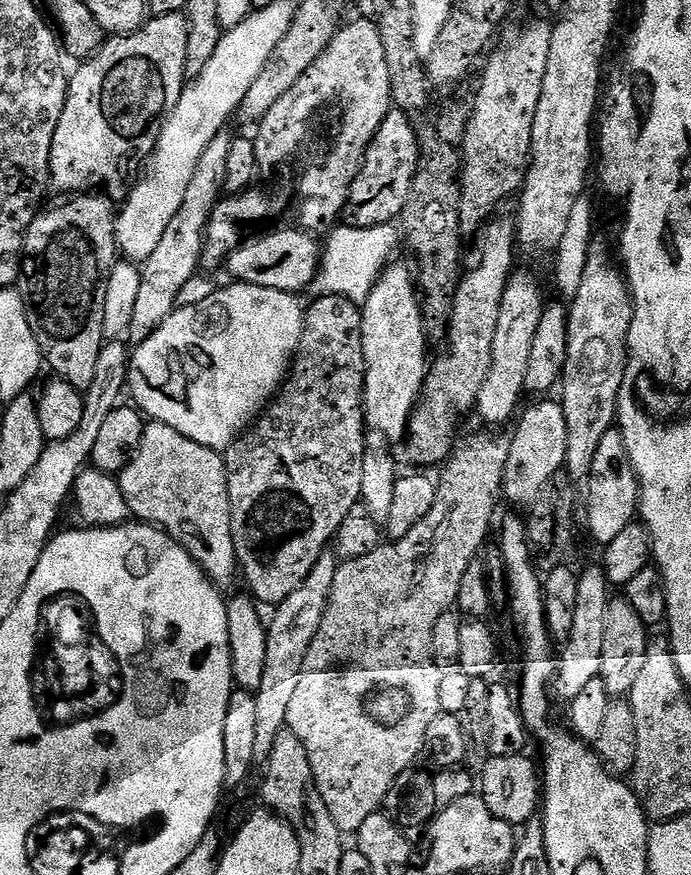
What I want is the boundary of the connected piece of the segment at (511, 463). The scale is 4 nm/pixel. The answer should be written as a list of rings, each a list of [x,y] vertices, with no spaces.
[[[540,398],[537,404],[528,409],[525,407],[515,421],[516,429],[510,432],[502,496],[512,504],[532,504],[535,500],[537,503],[543,497],[550,478],[565,467],[566,414],[559,399],[548,399],[552,398]]]

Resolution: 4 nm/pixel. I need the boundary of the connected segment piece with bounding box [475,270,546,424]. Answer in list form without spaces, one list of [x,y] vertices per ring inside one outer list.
[[[513,271],[502,294],[502,306],[498,310],[498,330],[494,330],[490,374],[486,374],[482,390],[478,390],[478,402],[475,406],[475,411],[480,412],[481,418],[488,424],[504,424],[508,419],[511,421],[521,407],[520,396],[525,395],[524,383],[526,370],[530,366],[530,349],[538,330],[538,322],[542,322],[545,303],[546,297],[535,274]]]

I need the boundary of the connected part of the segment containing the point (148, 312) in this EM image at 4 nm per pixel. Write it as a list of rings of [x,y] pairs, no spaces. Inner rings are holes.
[[[227,131],[219,132],[206,146],[202,158],[198,158],[194,178],[190,178],[190,186],[186,190],[186,198],[182,198],[182,206],[178,214],[174,214],[174,222],[166,226],[166,234],[162,234],[162,242],[154,249],[154,254],[143,261],[140,268],[140,285],[138,299],[134,305],[134,318],[130,318],[130,326],[126,333],[132,342],[145,340],[172,312],[176,311],[180,295],[184,287],[192,280],[196,268],[201,267],[200,255],[204,249],[204,235],[208,230],[216,205],[220,203],[226,192],[226,158],[230,154],[233,137]]]

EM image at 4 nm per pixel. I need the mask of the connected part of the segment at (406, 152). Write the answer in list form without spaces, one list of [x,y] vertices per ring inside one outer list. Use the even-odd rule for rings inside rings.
[[[399,110],[389,112],[378,126],[378,134],[364,155],[358,178],[350,186],[350,198],[344,207],[343,223],[350,227],[374,227],[399,221],[412,193],[416,167],[420,165],[420,141],[417,129],[408,125],[409,117]]]

